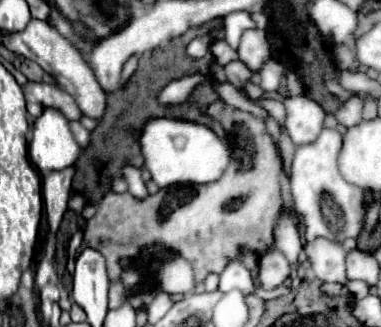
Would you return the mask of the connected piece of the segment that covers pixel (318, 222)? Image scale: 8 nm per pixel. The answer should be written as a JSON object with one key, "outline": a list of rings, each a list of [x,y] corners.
{"outline":[[[325,128],[315,142],[299,146],[295,150],[293,164],[291,164],[291,194],[293,194],[293,202],[295,202],[295,212],[305,224],[307,242],[313,242],[315,238],[329,238],[329,240],[335,240],[335,242],[343,242],[345,238],[357,238],[361,234],[361,230],[363,230],[365,194],[363,194],[363,190],[359,186],[351,186],[339,174],[337,158],[339,158],[341,144],[343,144],[341,132],[335,130],[335,128]]]}

